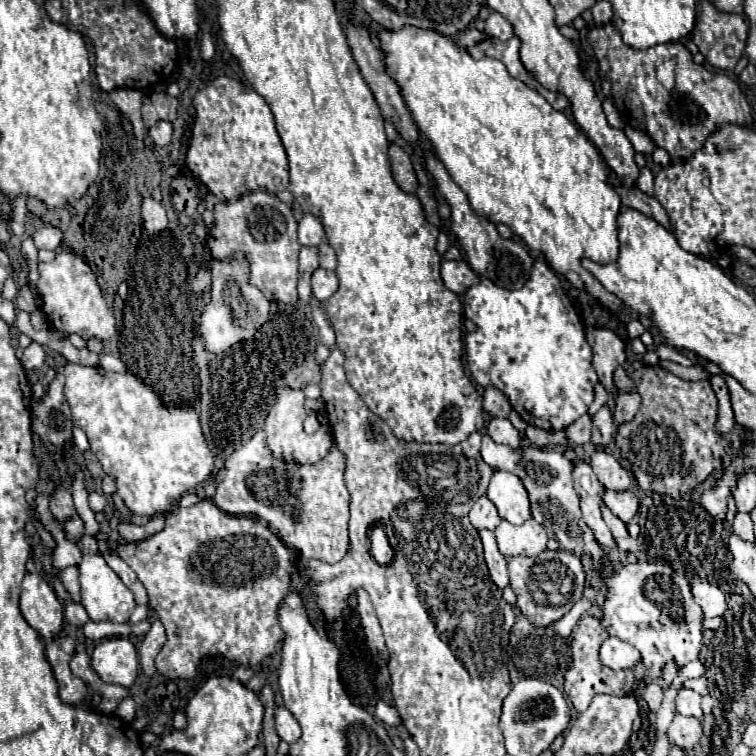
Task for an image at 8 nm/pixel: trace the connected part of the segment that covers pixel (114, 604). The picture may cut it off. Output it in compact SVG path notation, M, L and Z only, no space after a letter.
M87 554L79 562L79 584L81 584L81 604L85 606L89 618L93 622L111 620L111 622L127 622L131 612L135 610L135 600L131 590L121 582L121 578L107 566L105 558L97 554Z

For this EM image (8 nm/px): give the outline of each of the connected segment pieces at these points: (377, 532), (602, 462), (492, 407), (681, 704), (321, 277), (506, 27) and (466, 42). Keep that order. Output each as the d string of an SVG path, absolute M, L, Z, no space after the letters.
M375 526L371 532L369 532L369 542L371 542L371 556L379 562L379 564L389 564L393 560L393 548L389 546L389 540L385 536L385 530L383 526Z
M595 450L591 454L591 468L595 470L599 482L607 490L629 490L631 486L631 476L627 470L621 468L621 464L615 460L613 454L605 450Z
M485 388L485 394L483 394L483 410L491 416L509 416L511 412L511 404L507 400L507 396L497 390L497 388Z
M679 690L677 692L677 698L675 698L675 708L679 714L683 716L695 716L695 718L701 718L703 712L701 712L701 696L693 690Z
M317 268L317 270L313 272L313 276L311 276L313 296L315 296L317 300L321 300L321 302L327 300L327 298L331 298L331 296L337 292L337 286L339 286L337 276L335 276L335 272L331 272L331 270Z
M491 12L491 16L485 20L485 34L501 40L509 40L515 32L507 18L503 18L499 12Z
M469 26L461 36L459 36L459 40L457 40L457 44L459 46L463 46L463 48L469 48L469 46L475 46L479 40L483 40L485 38L485 34L483 32L479 32L477 28L473 28L473 26Z

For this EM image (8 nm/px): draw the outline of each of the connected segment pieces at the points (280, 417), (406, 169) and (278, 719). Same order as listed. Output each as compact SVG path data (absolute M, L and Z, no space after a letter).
M283 388L277 392L277 402L273 404L263 428L268 447L275 458L283 462L295 462L295 464L317 464L329 454L329 450L333 448L333 436L329 425L322 425L314 434L307 435L303 430L305 414L307 412L305 412L303 390Z
M391 144L389 146L389 158L391 158L391 168L393 168L393 178L399 184L399 188L409 192L409 194L415 194L419 188L419 180L415 176L409 154L401 146Z
M285 706L275 708L275 728L277 728L279 738L289 742L289 744L295 742L301 736L299 722L293 718L293 714Z

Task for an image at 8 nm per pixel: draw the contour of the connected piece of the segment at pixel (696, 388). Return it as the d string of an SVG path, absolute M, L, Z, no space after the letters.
M643 366L633 372L631 380L635 382L637 392L641 394L643 402L641 402L641 408L635 414L635 418L631 422L625 422L619 426L615 444L621 450L621 458L629 460L631 472L635 474L641 490L667 494L671 498L681 498L687 492L693 492L713 470L717 470L721 466L727 438L715 430L717 396L713 392L709 380L687 382L661 366Z

